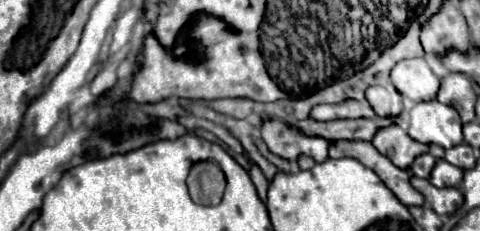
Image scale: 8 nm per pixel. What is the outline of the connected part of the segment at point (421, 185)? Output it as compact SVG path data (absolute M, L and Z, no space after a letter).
M412 177L410 183L414 185L414 189L418 189L424 195L424 199L432 205L432 209L438 215L452 215L464 203L464 195L456 187L438 189L430 181L420 179L420 177Z

